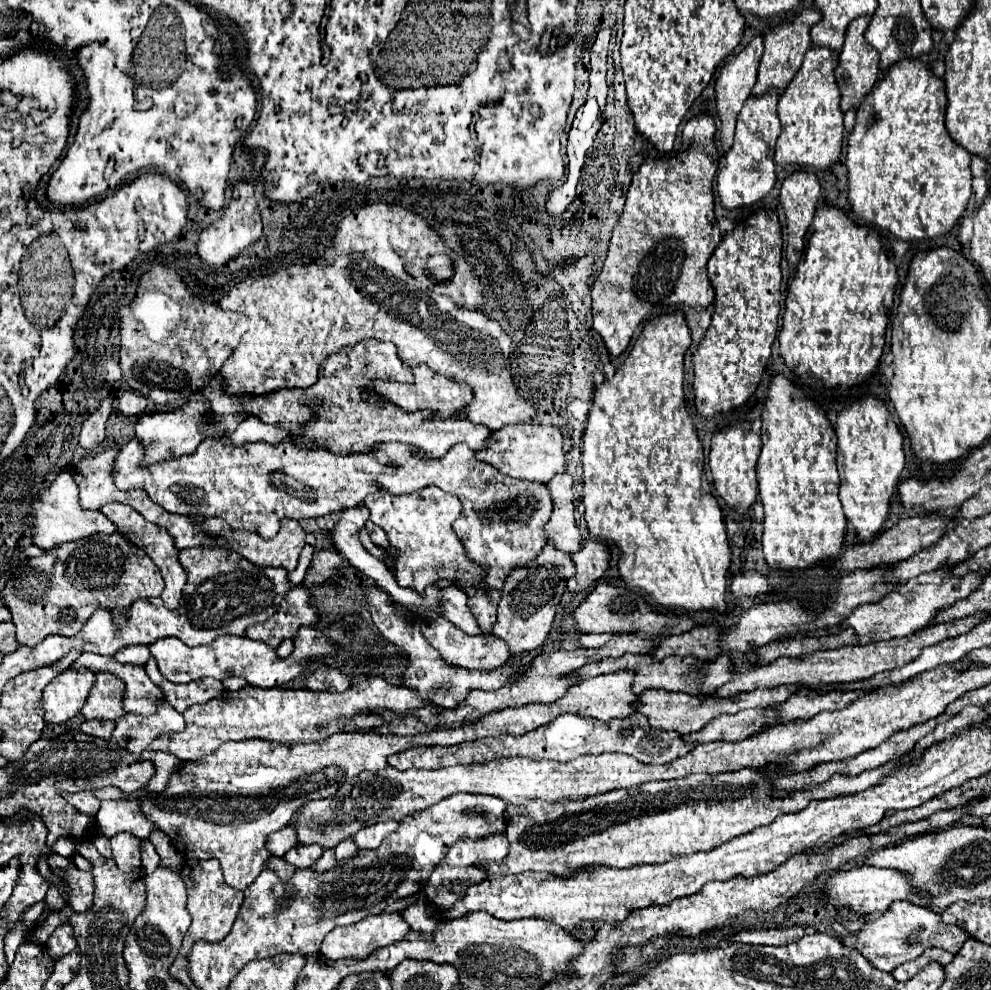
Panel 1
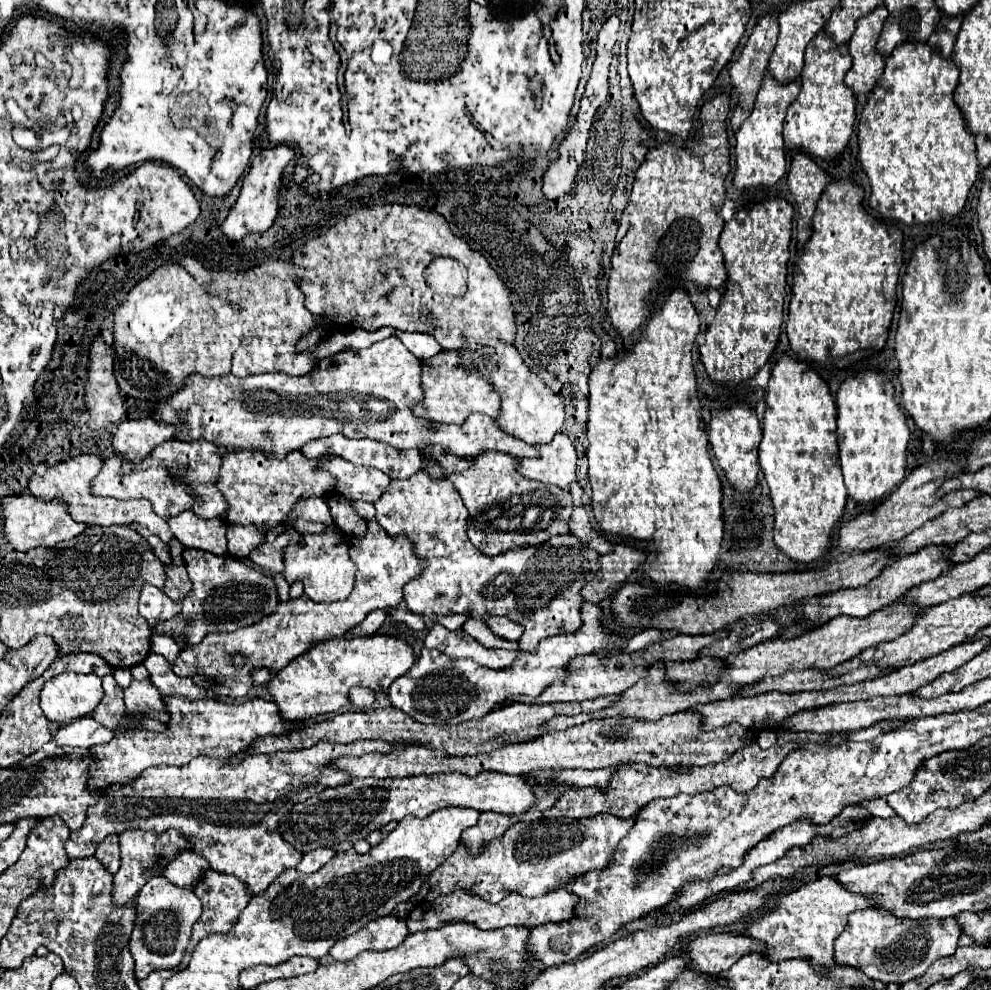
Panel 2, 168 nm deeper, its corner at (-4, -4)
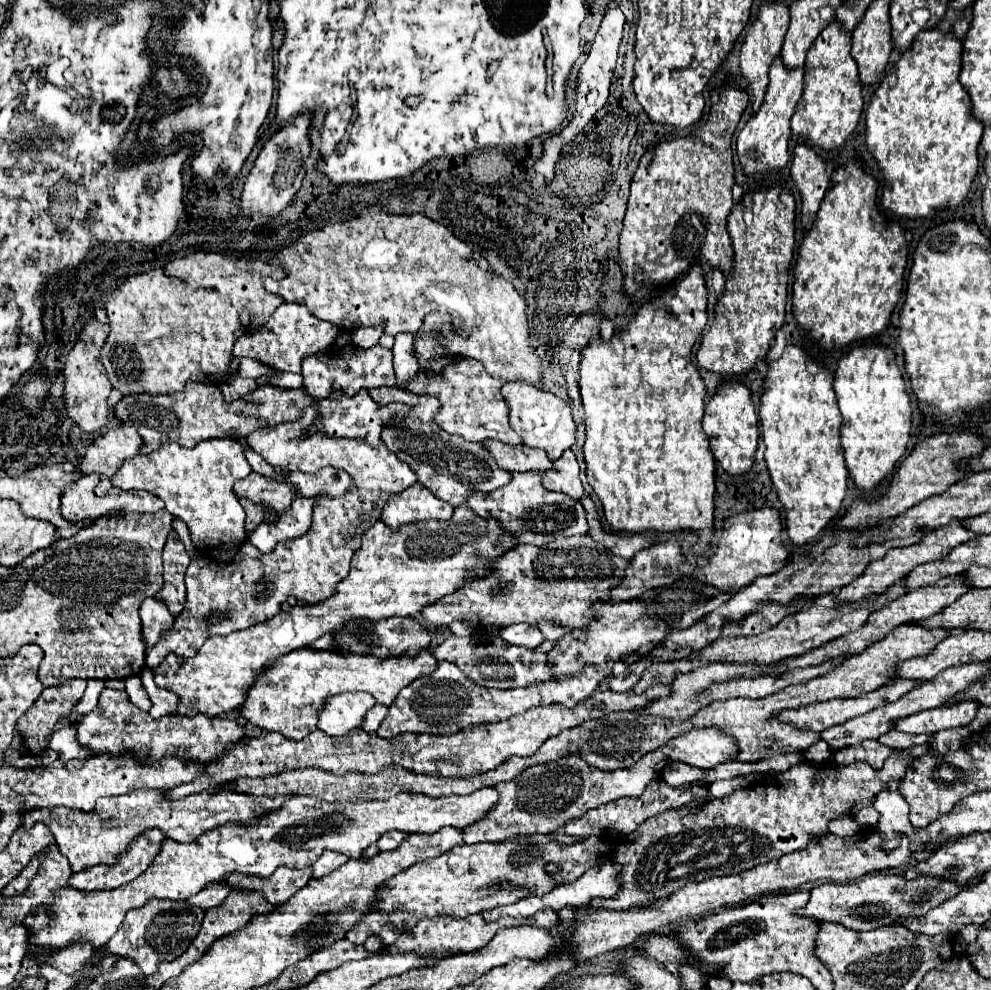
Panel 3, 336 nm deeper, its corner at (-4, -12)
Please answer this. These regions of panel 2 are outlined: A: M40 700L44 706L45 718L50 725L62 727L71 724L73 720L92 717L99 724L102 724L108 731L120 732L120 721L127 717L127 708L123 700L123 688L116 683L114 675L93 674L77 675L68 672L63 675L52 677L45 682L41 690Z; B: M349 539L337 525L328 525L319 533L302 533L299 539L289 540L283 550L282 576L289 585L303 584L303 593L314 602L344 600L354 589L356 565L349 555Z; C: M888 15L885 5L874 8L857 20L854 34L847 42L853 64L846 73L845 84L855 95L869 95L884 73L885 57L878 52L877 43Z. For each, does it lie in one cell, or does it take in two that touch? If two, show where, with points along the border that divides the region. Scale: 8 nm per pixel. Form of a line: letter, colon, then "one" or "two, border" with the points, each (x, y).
A: two, border (102, 675), (103, 695), (90, 712), (90, 715)
B: one
C: one

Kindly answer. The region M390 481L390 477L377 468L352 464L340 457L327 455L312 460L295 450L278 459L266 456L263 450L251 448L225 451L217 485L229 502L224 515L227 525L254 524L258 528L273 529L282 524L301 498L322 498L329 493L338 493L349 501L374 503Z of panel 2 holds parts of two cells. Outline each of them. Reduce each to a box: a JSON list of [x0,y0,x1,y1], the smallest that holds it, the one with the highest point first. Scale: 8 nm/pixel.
[[217,448,335,529],[317,457,391,503]]

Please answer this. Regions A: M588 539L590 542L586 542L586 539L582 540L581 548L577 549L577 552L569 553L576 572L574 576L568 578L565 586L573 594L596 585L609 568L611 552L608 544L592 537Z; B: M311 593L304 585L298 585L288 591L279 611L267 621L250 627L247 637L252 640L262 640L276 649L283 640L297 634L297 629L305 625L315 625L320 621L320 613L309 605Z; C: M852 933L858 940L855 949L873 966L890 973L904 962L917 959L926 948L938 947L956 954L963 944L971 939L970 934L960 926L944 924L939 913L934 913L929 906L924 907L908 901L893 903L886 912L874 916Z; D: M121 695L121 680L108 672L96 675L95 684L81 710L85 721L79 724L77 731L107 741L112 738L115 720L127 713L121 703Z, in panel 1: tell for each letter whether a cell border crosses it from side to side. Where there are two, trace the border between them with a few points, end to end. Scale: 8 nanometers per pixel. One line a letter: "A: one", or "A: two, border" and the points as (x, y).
A: one
B: one
C: one
D: two, border (85, 720), (112, 719), (114, 721)

